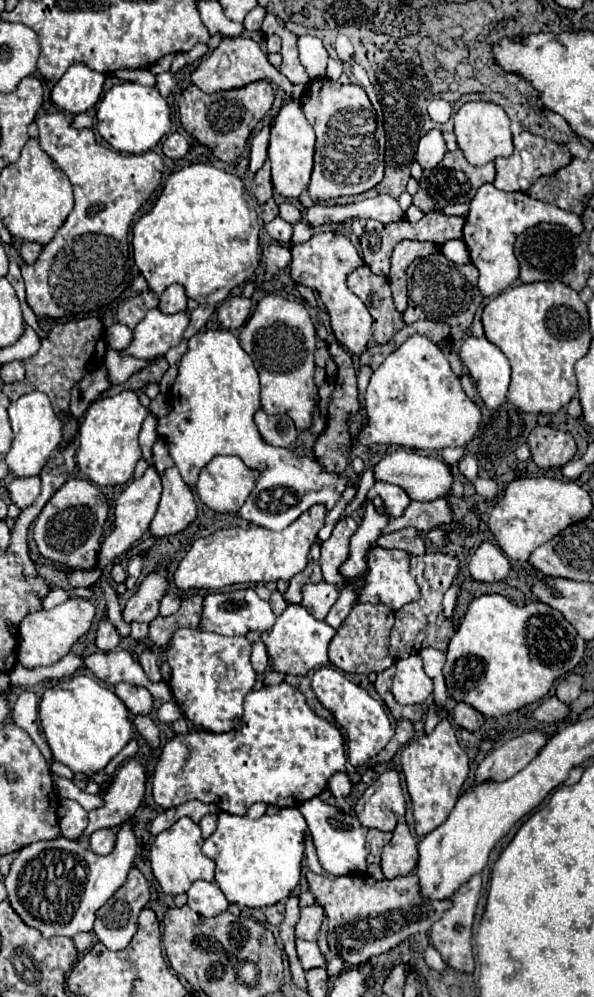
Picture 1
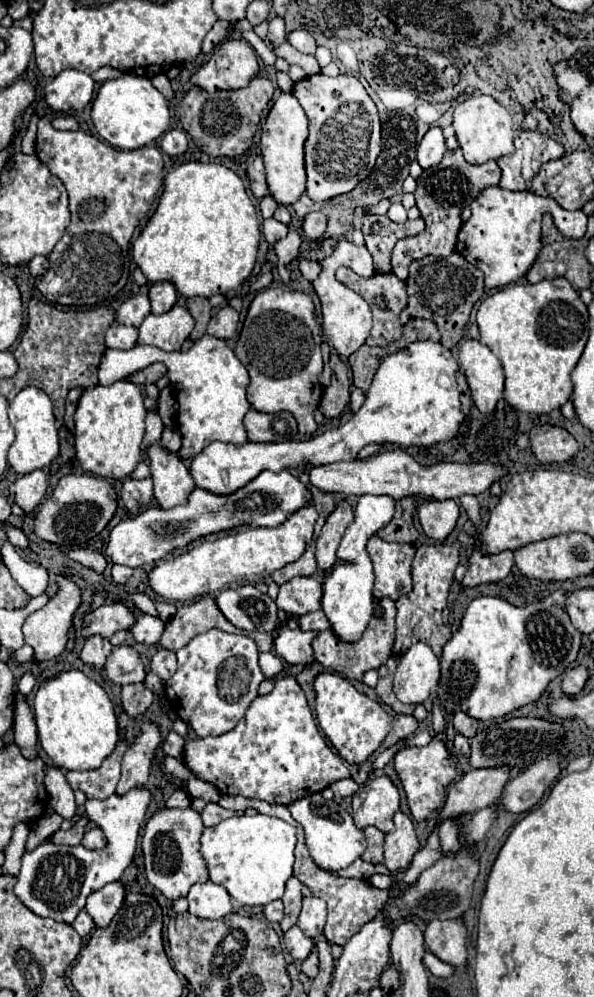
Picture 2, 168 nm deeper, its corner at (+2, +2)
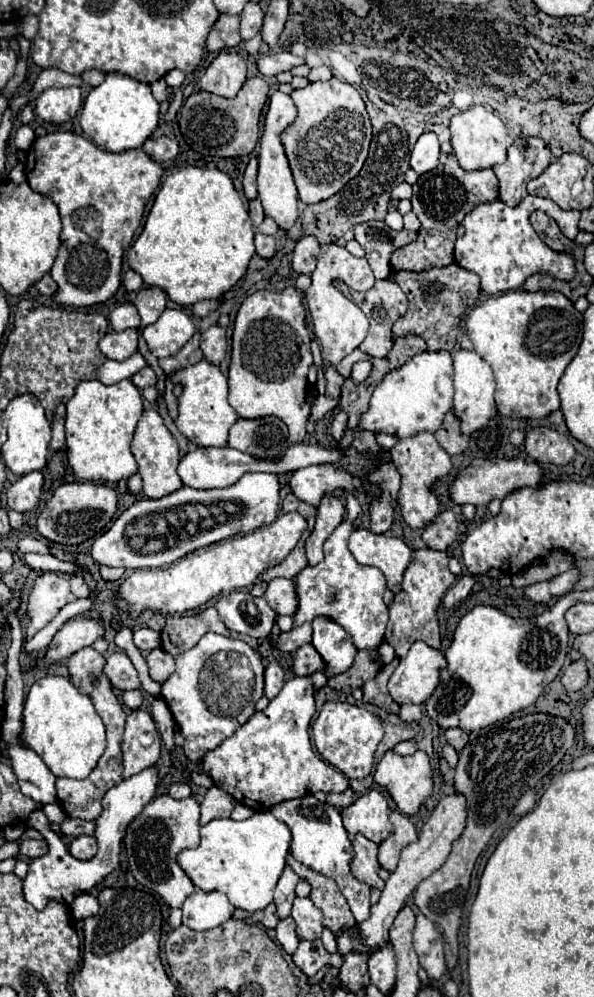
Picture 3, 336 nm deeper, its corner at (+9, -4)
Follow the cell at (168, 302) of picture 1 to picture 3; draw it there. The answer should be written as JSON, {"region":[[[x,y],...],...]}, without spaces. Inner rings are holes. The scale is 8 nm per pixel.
{"region":[[[141,288],[135,296],[135,306],[141,314],[141,330],[153,322],[157,322],[157,318],[161,316],[161,312],[167,308],[167,296],[161,288]]]}

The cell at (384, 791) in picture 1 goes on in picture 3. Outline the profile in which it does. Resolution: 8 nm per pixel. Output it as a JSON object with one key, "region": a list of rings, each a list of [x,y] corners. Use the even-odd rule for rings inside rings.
{"region":[[[369,790],[367,794],[359,796],[351,806],[341,810],[341,816],[349,836],[361,832],[371,842],[381,844],[391,832],[389,806],[385,796],[377,790]]]}

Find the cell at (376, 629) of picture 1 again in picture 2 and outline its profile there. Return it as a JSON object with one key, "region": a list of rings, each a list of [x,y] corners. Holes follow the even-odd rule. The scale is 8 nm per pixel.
{"region":[[[390,598],[378,600],[378,608],[382,610],[378,616],[374,614],[366,632],[362,634],[360,640],[356,642],[342,642],[332,630],[320,632],[314,642],[314,656],[316,662],[320,662],[326,668],[332,668],[338,674],[344,674],[348,680],[362,680],[362,674],[366,670],[378,670],[392,654],[392,644],[394,644],[394,602]]]}

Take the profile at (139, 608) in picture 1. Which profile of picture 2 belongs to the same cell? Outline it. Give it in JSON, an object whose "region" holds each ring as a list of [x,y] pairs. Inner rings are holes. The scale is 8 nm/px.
{"region":[[[112,602],[112,604],[96,608],[94,612],[90,612],[84,618],[82,634],[86,638],[94,636],[94,634],[110,638],[118,630],[130,630],[130,626],[134,622],[136,622],[136,616],[134,616],[132,608],[128,608],[126,604],[120,604],[120,602]]]}

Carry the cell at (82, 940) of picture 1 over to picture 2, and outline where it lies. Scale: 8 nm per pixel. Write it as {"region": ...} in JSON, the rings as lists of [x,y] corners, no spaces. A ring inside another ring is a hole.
{"region":[[[82,910],[80,914],[78,914],[78,918],[74,920],[74,924],[72,924],[72,928],[82,936],[82,938],[86,938],[92,930],[94,930],[94,922],[92,922],[92,918]]]}

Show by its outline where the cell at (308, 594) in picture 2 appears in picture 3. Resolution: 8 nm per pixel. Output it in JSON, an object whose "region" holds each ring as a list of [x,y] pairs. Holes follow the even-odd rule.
{"region":[[[273,578],[267,584],[265,590],[265,600],[269,602],[269,606],[279,614],[287,614],[293,616],[295,608],[297,608],[297,600],[295,600],[295,582],[287,580],[287,578]]]}

